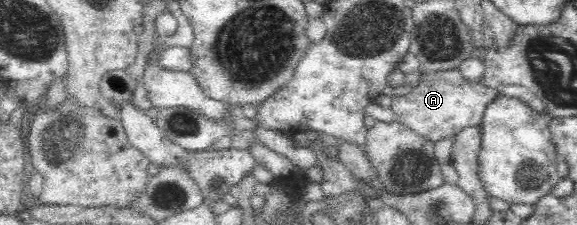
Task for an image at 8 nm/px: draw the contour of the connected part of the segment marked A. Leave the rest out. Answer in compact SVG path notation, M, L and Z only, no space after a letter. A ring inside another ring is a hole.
M458 68L420 75L420 82L408 93L393 96L391 110L395 120L430 143L450 139L466 127L478 127L484 110L498 95L497 89L488 87L482 80L468 81Z

